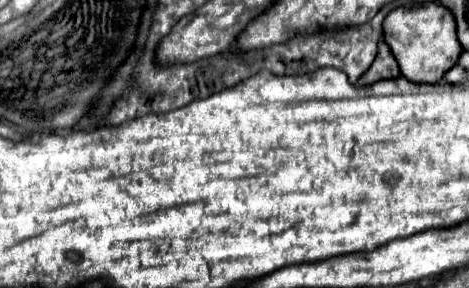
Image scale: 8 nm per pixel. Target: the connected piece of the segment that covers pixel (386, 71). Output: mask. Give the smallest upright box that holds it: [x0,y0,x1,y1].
[358,40,400,86]

